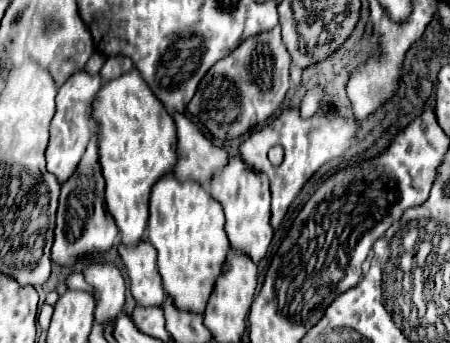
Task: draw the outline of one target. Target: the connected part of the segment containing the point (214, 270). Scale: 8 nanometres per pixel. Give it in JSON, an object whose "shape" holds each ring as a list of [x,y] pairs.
{"shape":[[[163,175],[151,189],[151,199],[149,199],[149,221],[147,221],[147,239],[153,243],[157,249],[157,267],[159,275],[163,279],[163,289],[173,301],[187,311],[197,311],[203,313],[207,299],[213,291],[215,279],[221,273],[221,265],[225,261],[227,249],[229,249],[229,239],[223,231],[223,209],[217,199],[213,199],[207,189],[199,183],[179,183],[173,175]]]}

